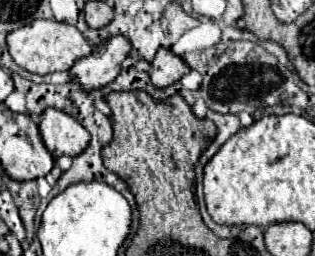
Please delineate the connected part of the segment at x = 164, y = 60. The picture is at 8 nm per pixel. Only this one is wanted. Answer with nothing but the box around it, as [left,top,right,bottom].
[148,48,190,88]

